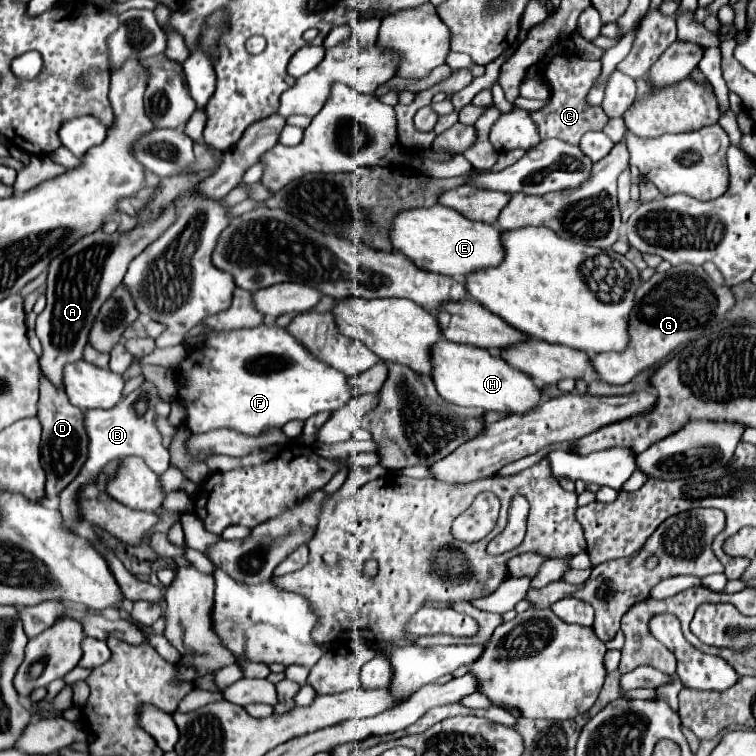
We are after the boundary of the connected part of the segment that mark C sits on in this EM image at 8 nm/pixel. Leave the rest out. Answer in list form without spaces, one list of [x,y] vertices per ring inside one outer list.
[[[574,53],[564,55],[564,59],[552,59],[546,65],[544,79],[552,87],[550,105],[546,105],[540,111],[530,113],[540,129],[540,139],[556,137],[556,139],[562,139],[566,143],[578,145],[580,137],[586,131],[602,131],[604,129],[604,125],[608,123],[606,113],[600,107],[586,103],[586,95],[588,95],[590,87],[594,85],[594,81],[598,79],[598,75],[600,75],[600,61],[588,61],[588,59],[582,59]]]

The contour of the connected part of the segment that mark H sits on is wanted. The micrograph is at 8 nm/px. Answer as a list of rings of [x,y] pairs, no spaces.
[[[438,341],[430,349],[432,371],[430,377],[436,385],[436,391],[442,399],[464,405],[464,407],[482,407],[486,411],[506,411],[506,413],[526,413],[534,409],[540,401],[540,387],[510,367],[494,351],[478,349],[472,345],[458,345],[452,341]]]

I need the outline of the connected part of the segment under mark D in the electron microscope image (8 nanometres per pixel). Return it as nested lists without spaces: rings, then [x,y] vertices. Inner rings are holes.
[[[40,375],[40,401],[38,419],[42,423],[42,443],[40,443],[40,463],[46,471],[46,497],[58,495],[66,489],[72,479],[80,473],[88,457],[88,435],[84,429],[84,411],[74,407],[66,393],[58,389],[50,379]]]

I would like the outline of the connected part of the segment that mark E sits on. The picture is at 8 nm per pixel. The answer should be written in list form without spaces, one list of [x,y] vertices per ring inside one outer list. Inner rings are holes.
[[[434,203],[432,207],[416,207],[400,211],[390,225],[390,243],[394,251],[406,255],[416,267],[450,277],[464,277],[474,269],[498,265],[502,261],[500,231],[494,225],[482,225],[462,217],[458,211]]]

